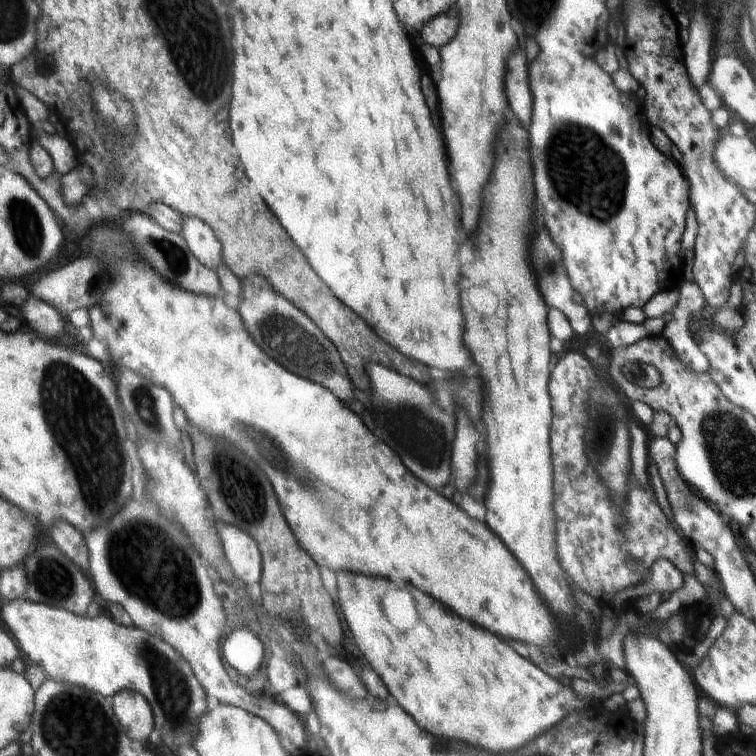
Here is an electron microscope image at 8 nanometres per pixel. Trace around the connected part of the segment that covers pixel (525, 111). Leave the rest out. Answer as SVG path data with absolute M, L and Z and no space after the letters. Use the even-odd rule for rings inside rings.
M518 50L518 54L510 60L510 72L506 80L506 94L510 100L510 108L514 112L514 118L520 120L520 126L530 128L532 122L532 92L528 82L528 68L526 68L526 56Z

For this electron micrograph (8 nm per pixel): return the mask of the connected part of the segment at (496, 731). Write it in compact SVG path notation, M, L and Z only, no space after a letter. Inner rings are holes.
M344 570L336 572L336 578L338 602L356 645L372 666L372 670L382 676L382 682L390 690L390 696L396 698L396 702L416 720L422 730L428 730L434 736L468 742L488 752L510 752L522 748L524 744L532 742L534 738L556 726L566 714L572 714L586 706L570 686L564 686L560 680L548 676L530 660L522 658L518 652L514 652L514 648L510 648L510 644L504 644L502 638L452 614L440 602L422 594L420 588L410 586L408 590L408 582L412 582L412 578L404 580L398 576L398 572L390 572L390 580L384 580L378 576L370 578L366 574L354 574ZM400 588L406 594L412 592L416 616L412 620L404 618L406 622L400 624L398 630L390 626L386 614L382 612L380 594Z

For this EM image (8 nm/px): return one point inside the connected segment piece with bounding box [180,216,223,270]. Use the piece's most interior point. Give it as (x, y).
(200, 239)

